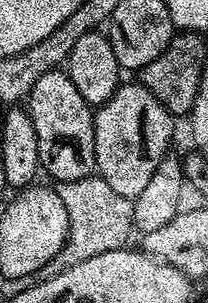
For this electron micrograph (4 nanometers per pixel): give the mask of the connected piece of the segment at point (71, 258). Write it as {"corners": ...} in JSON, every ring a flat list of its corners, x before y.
{"corners":[[99,176,56,182,54,187,66,208,68,238,58,254,38,268,36,278,50,280,48,274,52,274,52,270,60,270,60,266,68,268,68,262,82,264,82,260,90,260,90,256,102,256,102,252,123,250,129,245,128,237,134,234,133,199,118,196,118,192,114,192,114,188,110,188,110,184,106,184,106,180]]}

